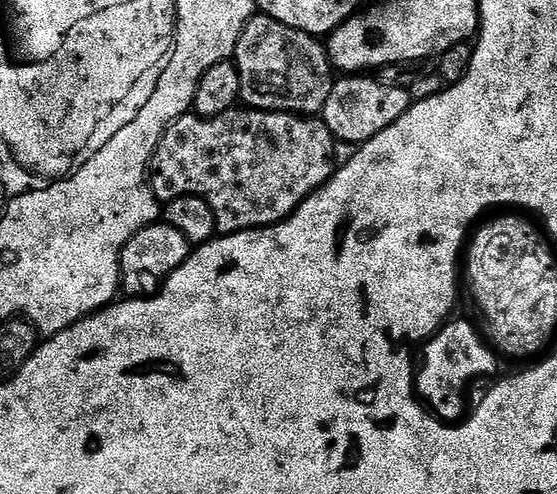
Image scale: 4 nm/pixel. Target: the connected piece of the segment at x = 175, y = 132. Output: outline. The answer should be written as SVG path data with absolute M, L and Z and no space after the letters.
M236 106L225 110L225 114L217 114L216 116L188 114L172 122L165 135L155 145L155 154L152 156L149 165L151 193L160 202L166 202L178 196L201 197L205 202L209 202L209 206L213 210L215 230L219 234L245 232L248 228L268 228L270 224L278 224L280 220L287 219L298 208L301 201L314 194L333 175L337 167L335 163L336 143L336 138L329 130L329 126L325 126L325 122L321 118L314 116L294 116L291 112L266 112L265 110L257 110L246 106Z

